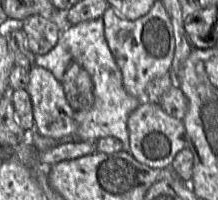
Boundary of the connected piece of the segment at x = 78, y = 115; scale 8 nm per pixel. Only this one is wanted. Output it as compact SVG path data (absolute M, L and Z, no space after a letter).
M103 18L69 25L63 29L57 44L47 54L35 55L34 63L49 70L54 78L61 82L70 62L75 61L83 67L91 77L93 83L94 102L90 109L76 111L74 119L78 123L74 137L54 139L40 135L36 131L28 132L29 141L39 151L45 151L60 144L68 142L93 142L100 138L112 136L119 139L123 149L129 152L129 134L127 120L141 103L141 101L128 94L122 83L122 74L108 47L104 36Z

